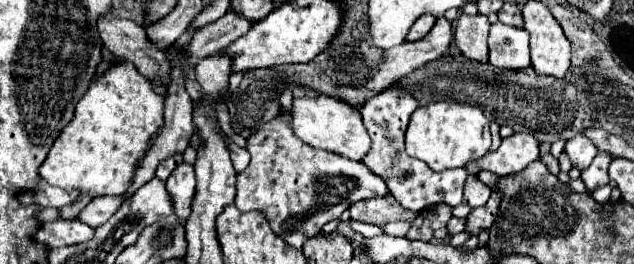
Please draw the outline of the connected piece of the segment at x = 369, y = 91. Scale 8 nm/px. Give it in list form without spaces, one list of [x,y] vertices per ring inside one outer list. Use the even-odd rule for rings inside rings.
[[[441,16],[441,18],[437,18],[433,30],[431,30],[425,38],[421,38],[421,40],[417,40],[417,42],[403,42],[401,46],[387,50],[385,60],[383,60],[383,62],[377,66],[377,70],[371,74],[369,82],[367,82],[365,86],[349,86],[349,90],[341,90],[341,96],[339,96],[339,98],[345,100],[347,104],[355,106],[355,108],[361,108],[361,106],[369,100],[369,96],[381,92],[383,88],[387,88],[387,86],[389,86],[391,82],[395,82],[397,78],[401,78],[401,76],[405,76],[405,74],[409,74],[411,70],[421,68],[421,66],[425,66],[427,62],[431,62],[431,60],[435,60],[435,58],[447,54],[451,40],[453,40],[451,22],[449,22],[445,16]]]

